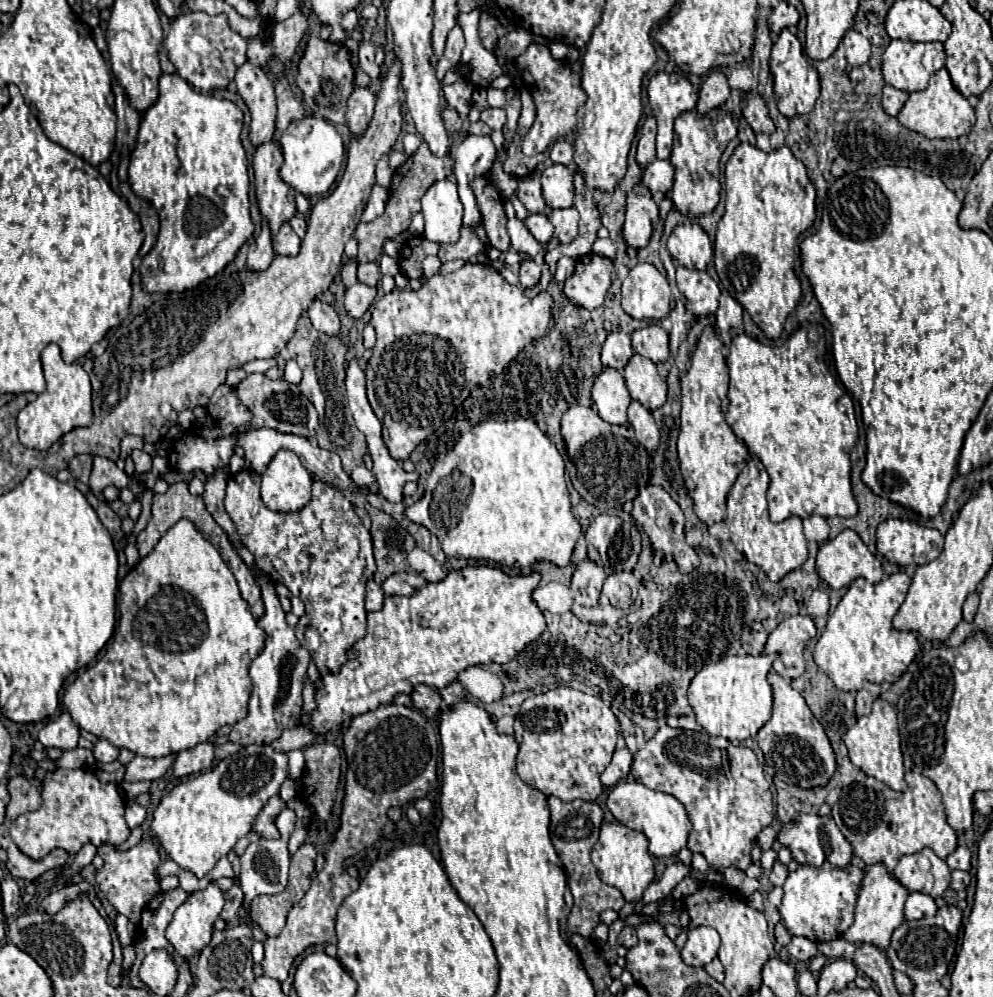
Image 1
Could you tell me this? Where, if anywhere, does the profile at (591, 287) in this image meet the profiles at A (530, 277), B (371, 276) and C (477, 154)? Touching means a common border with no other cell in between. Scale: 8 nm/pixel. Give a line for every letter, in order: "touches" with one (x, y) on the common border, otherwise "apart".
A: apart
B: apart
C: apart

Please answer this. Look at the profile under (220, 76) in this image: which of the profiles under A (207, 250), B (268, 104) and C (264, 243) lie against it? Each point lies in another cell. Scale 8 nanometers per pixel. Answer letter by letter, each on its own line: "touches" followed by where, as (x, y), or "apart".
A: touches (191, 85)
B: touches (238, 68)
C: apart

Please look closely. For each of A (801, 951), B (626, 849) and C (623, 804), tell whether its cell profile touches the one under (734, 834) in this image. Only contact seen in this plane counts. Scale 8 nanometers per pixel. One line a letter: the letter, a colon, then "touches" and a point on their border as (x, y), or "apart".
A: apart
B: apart
C: touches (670, 795)

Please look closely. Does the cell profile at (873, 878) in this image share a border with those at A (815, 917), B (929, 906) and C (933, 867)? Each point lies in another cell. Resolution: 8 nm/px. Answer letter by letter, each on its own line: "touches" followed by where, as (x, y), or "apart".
A: touches (856, 902)
B: touches (904, 904)
C: touches (900, 882)

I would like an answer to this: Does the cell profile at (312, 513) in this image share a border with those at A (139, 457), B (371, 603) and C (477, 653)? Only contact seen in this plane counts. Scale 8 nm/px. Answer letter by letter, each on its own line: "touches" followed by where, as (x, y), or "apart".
A: apart
B: touches (364, 594)
C: touches (351, 647)

